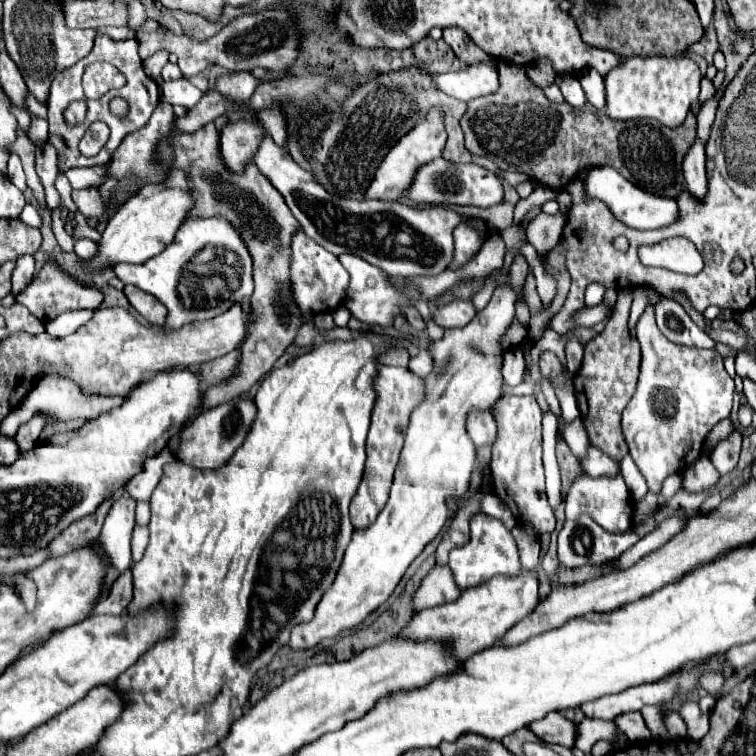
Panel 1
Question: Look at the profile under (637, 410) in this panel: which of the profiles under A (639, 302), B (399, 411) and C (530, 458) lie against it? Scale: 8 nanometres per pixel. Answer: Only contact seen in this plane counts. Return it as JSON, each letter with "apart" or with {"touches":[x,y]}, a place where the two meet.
{"A":{"touches":[645,305]},"B":"apart","C":"apart"}

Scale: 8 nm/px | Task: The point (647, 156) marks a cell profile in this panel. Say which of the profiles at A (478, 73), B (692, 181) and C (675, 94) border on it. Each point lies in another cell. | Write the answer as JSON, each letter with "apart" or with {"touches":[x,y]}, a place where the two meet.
{"A":{"touches":[492,92]},"B":{"touches":[682,160]},"C":{"touches":[659,121]}}

